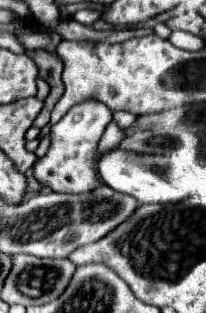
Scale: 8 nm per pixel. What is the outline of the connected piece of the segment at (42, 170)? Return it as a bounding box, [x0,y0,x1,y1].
[33,100,111,194]

